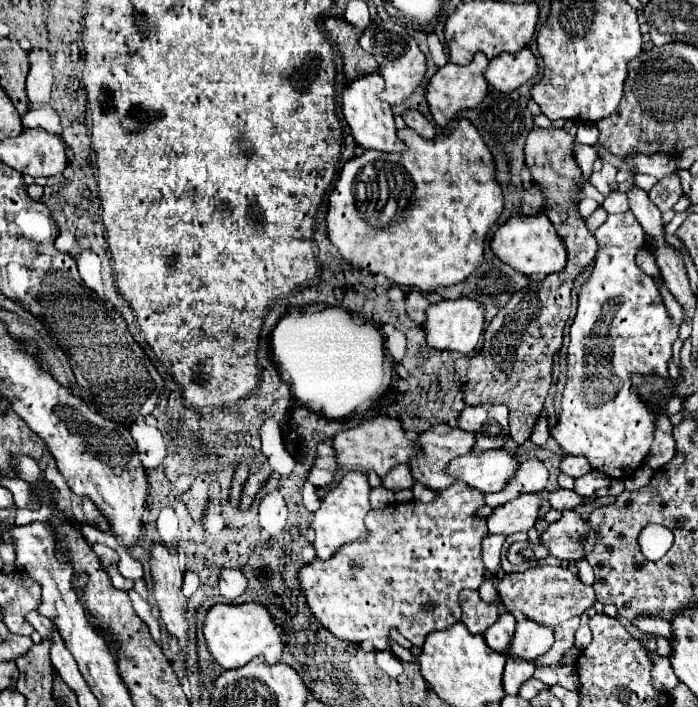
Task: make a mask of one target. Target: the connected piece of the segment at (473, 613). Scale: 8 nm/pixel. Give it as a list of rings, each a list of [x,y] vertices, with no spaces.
[[[475,589],[461,591],[459,601],[461,601],[461,611],[463,611],[461,619],[471,633],[483,633],[501,615],[499,603],[483,601]]]

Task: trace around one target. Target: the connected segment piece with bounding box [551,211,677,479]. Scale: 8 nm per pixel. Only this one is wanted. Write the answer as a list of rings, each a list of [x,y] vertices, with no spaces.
[[[627,211],[627,213],[619,213],[619,215],[609,215],[607,221],[597,229],[595,239],[601,245],[601,249],[597,251],[595,267],[593,267],[593,273],[591,273],[589,281],[579,291],[579,307],[577,307],[577,315],[575,315],[573,325],[571,325],[571,343],[569,343],[569,349],[567,349],[567,381],[565,381],[565,389],[563,389],[563,397],[561,397],[559,423],[553,427],[551,435],[555,437],[555,441],[559,443],[559,447],[563,451],[567,451],[569,455],[585,455],[589,459],[589,465],[593,469],[605,473],[611,479],[621,479],[621,477],[631,475],[633,469],[637,469],[637,467],[643,465],[643,459],[649,453],[649,445],[653,443],[653,421],[655,421],[653,409],[637,395],[637,387],[631,383],[629,375],[631,373],[655,373],[655,375],[661,375],[661,377],[669,377],[669,373],[667,373],[667,361],[671,359],[671,345],[677,339],[677,327],[673,325],[673,321],[671,321],[665,305],[661,303],[661,293],[659,293],[657,285],[653,285],[653,279],[635,265],[635,253],[637,253],[639,247],[645,247],[645,237],[643,237],[643,229],[637,223],[637,219],[633,217],[633,213]]]

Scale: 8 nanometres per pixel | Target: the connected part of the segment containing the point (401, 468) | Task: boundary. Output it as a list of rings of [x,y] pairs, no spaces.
[[[395,465],[385,477],[381,477],[381,485],[389,491],[401,491],[401,489],[409,489],[413,485],[413,477],[407,465]]]

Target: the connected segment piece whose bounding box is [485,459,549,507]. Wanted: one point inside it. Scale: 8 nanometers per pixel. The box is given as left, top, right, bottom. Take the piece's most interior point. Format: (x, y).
(531, 476)

